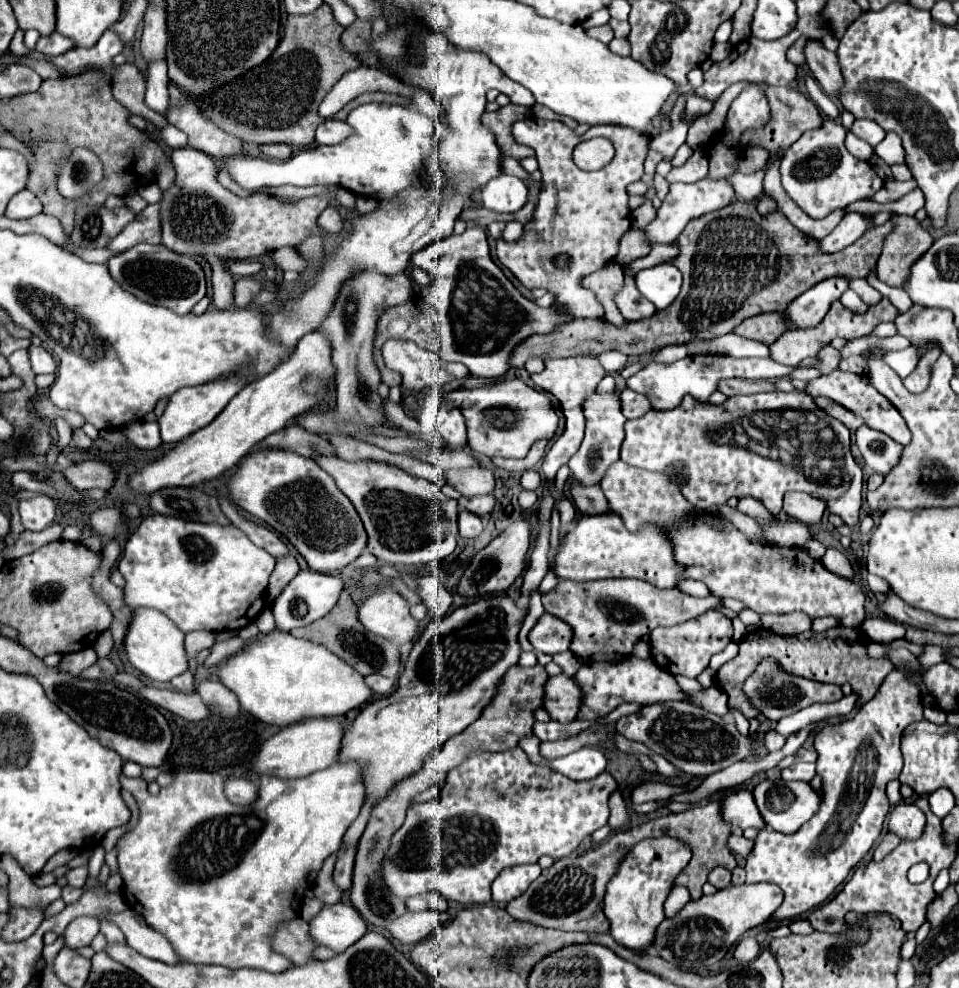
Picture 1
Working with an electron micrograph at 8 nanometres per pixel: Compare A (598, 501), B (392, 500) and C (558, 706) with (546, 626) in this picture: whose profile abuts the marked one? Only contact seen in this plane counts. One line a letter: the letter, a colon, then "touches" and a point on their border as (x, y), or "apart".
A: apart
B: apart
C: apart

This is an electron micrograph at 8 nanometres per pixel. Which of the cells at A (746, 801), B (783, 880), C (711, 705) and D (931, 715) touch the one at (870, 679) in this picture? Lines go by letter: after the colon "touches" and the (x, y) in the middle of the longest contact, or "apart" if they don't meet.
A: apart
B: touches (878, 687)
C: touches (724, 692)
D: apart

